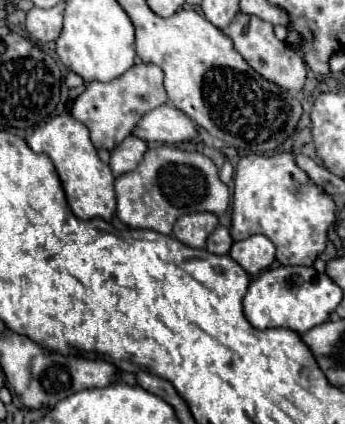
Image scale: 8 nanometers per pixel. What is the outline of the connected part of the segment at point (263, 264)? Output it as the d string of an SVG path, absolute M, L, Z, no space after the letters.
M257 234L247 240L235 242L231 248L231 258L239 262L251 276L259 274L261 270L269 268L271 262L275 260L275 246L269 238Z

